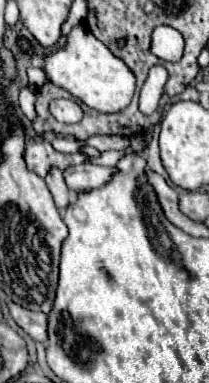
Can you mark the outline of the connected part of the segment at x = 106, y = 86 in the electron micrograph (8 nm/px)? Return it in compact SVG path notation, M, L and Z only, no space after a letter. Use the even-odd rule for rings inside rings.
M84 26L72 28L66 46L48 52L42 58L44 58L42 70L46 72L48 82L68 90L72 96L80 98L86 106L98 112L120 112L130 104L134 96L136 78L132 76L130 68L120 58L112 56L112 52Z

